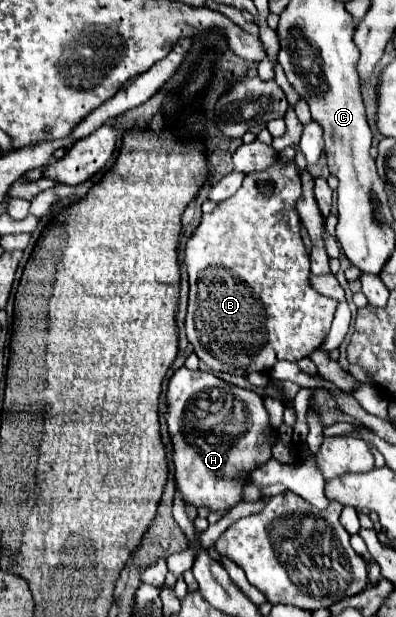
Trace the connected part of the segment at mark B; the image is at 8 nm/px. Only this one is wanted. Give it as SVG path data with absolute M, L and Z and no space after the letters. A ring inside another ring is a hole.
M280 157L276 159L274 165L270 165L268 169L260 171L260 173L250 173L244 177L242 187L236 191L236 195L232 195L230 199L222 201L216 205L216 209L210 215L204 215L200 221L200 227L196 229L196 233L188 239L186 243L186 251L184 251L184 263L186 263L186 271L188 271L188 283L190 283L190 297L188 297L188 313L186 313L186 335L188 341L194 345L194 353L214 371L214 373L230 373L230 375L248 375L252 371L262 371L268 373L278 361L286 359L286 361L300 361L304 357L308 357L314 349L318 349L324 341L324 337L330 331L330 323L334 319L338 301L326 295L320 295L312 283L310 283L310 257L304 249L302 237L300 237L300 217L294 209L294 201L302 195L302 185L300 185L300 173L294 165L294 161L282 161Z

